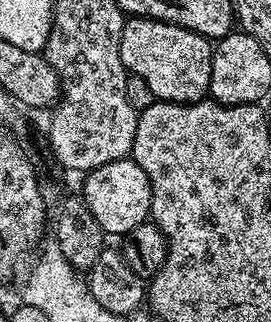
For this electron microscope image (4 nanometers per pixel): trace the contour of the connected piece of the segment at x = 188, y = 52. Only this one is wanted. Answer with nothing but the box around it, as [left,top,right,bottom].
[120,16,213,104]

